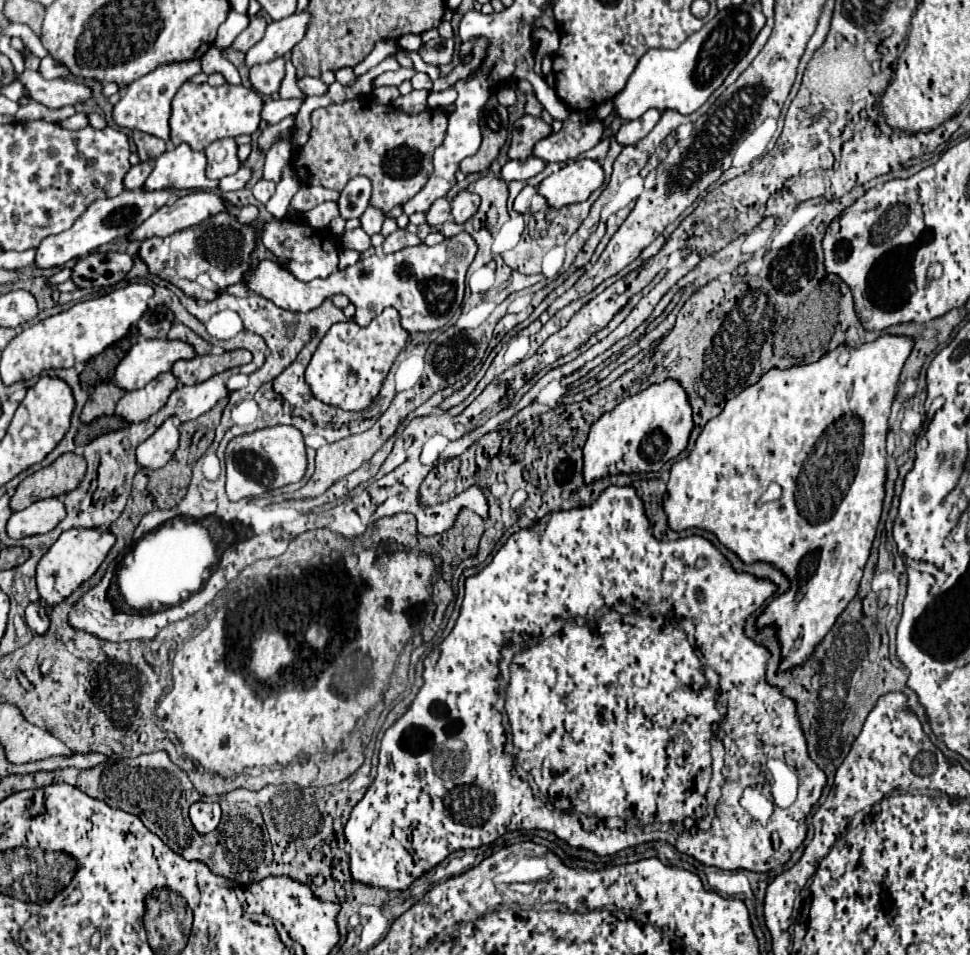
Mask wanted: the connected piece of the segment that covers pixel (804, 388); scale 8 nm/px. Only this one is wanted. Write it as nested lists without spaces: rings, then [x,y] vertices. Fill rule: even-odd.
[[[884,334],[860,348],[838,346],[814,364],[788,370],[772,368],[758,384],[752,384],[728,400],[724,410],[704,426],[694,450],[670,468],[664,500],[670,530],[708,530],[744,564],[766,562],[790,580],[788,592],[774,598],[756,618],[758,632],[762,632],[762,628],[776,630],[782,652],[780,674],[804,666],[806,660],[810,660],[816,646],[858,592],[884,500],[886,422],[896,396],[896,382],[910,348],[910,338]],[[770,482],[782,486],[782,496],[758,508],[756,500]]]

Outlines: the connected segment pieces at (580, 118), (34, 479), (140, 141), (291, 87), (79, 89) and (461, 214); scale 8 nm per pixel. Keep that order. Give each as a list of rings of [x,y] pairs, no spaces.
[[[592,110],[570,112],[560,132],[546,136],[534,146],[534,156],[544,162],[566,162],[594,148],[604,134],[604,124],[592,120]]]
[[[66,452],[58,460],[54,460],[50,466],[40,468],[32,476],[28,476],[16,488],[16,494],[10,500],[10,508],[14,512],[18,512],[18,510],[24,510],[30,504],[42,500],[42,498],[66,494],[82,482],[84,474],[86,474],[84,456],[78,456],[74,452]]]
[[[134,132],[134,144],[138,146],[138,156],[140,160],[154,160],[166,150],[166,142],[158,140],[156,136],[150,136],[146,132]]]
[[[286,56],[286,74],[284,74],[282,82],[280,82],[278,94],[280,94],[280,98],[300,98],[300,100],[304,100],[304,94],[296,86],[296,70],[294,70],[288,56]]]
[[[24,70],[20,82],[30,90],[30,98],[44,104],[46,108],[62,108],[92,98],[92,90],[76,80],[46,80],[38,72]]]
[[[462,190],[454,200],[452,200],[452,216],[458,224],[466,222],[468,218],[472,218],[478,210],[478,204],[480,204],[480,196],[478,194],[472,194],[468,190]]]

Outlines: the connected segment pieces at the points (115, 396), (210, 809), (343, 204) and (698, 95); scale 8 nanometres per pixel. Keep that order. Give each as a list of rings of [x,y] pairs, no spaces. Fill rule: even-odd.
[[[102,382],[94,388],[94,392],[90,394],[82,414],[80,414],[80,420],[84,424],[100,418],[100,416],[110,416],[114,414],[116,410],[116,402],[122,398],[124,390],[118,388],[114,382]]]
[[[196,802],[196,806],[190,806],[189,817],[198,832],[212,832],[220,824],[222,810],[218,802]]]
[[[356,176],[352,178],[338,200],[340,206],[340,216],[344,220],[350,218],[360,218],[364,214],[364,210],[370,204],[370,196],[372,196],[372,182],[366,176]]]
[[[744,2],[718,12],[678,48],[654,48],[646,52],[626,82],[626,88],[614,98],[616,114],[624,120],[636,120],[650,108],[692,114],[724,82],[734,64],[748,52],[764,24],[766,18],[760,10],[760,4]]]

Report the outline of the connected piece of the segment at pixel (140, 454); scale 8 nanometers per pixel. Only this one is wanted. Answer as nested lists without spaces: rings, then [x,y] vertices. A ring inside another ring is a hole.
[[[168,418],[148,440],[136,448],[136,462],[142,468],[158,470],[168,464],[178,448],[178,428],[172,418]]]

